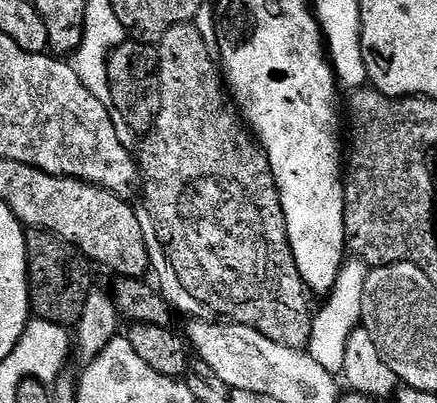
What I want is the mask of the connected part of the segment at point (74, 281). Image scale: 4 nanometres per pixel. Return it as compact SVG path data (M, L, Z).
M32 227L26 231L26 272L30 286L30 310L33 318L52 321L70 329L84 313L92 284L90 284L91 260L79 247L72 246L51 231Z

